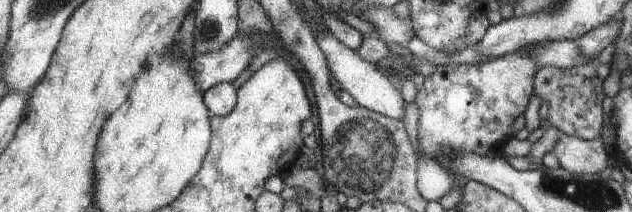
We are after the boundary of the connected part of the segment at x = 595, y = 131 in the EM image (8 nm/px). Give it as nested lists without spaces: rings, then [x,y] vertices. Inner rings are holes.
[[[596,60],[568,70],[542,66],[534,76],[534,96],[548,106],[550,126],[558,128],[560,134],[564,136],[582,138],[582,140],[594,140],[596,136],[600,136],[602,114],[604,114],[602,102],[606,100],[606,96],[602,94],[604,78],[598,78],[594,74],[594,68],[598,68]]]

